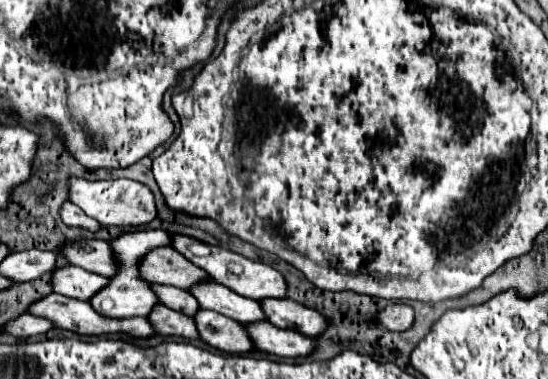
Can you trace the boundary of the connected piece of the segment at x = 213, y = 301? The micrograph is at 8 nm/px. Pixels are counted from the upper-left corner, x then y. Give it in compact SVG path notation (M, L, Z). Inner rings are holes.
M211 278L193 286L193 290L189 290L189 294L193 294L197 298L201 308L215 310L215 312L219 312L227 318L233 318L241 324L265 320L259 304L255 300L239 296L233 290L229 290L227 286L215 282Z

